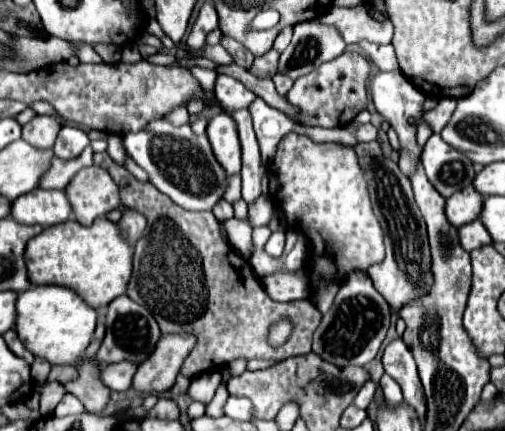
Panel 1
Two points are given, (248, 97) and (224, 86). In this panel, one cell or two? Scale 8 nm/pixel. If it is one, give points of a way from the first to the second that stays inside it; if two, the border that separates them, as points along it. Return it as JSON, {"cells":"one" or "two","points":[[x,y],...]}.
{"cells":"one","points":[[226,99]]}

